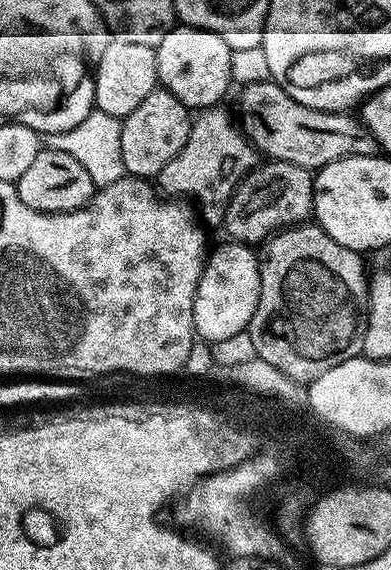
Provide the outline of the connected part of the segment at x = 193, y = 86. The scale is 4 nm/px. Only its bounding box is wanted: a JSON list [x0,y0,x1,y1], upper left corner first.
[153,24,231,107]

